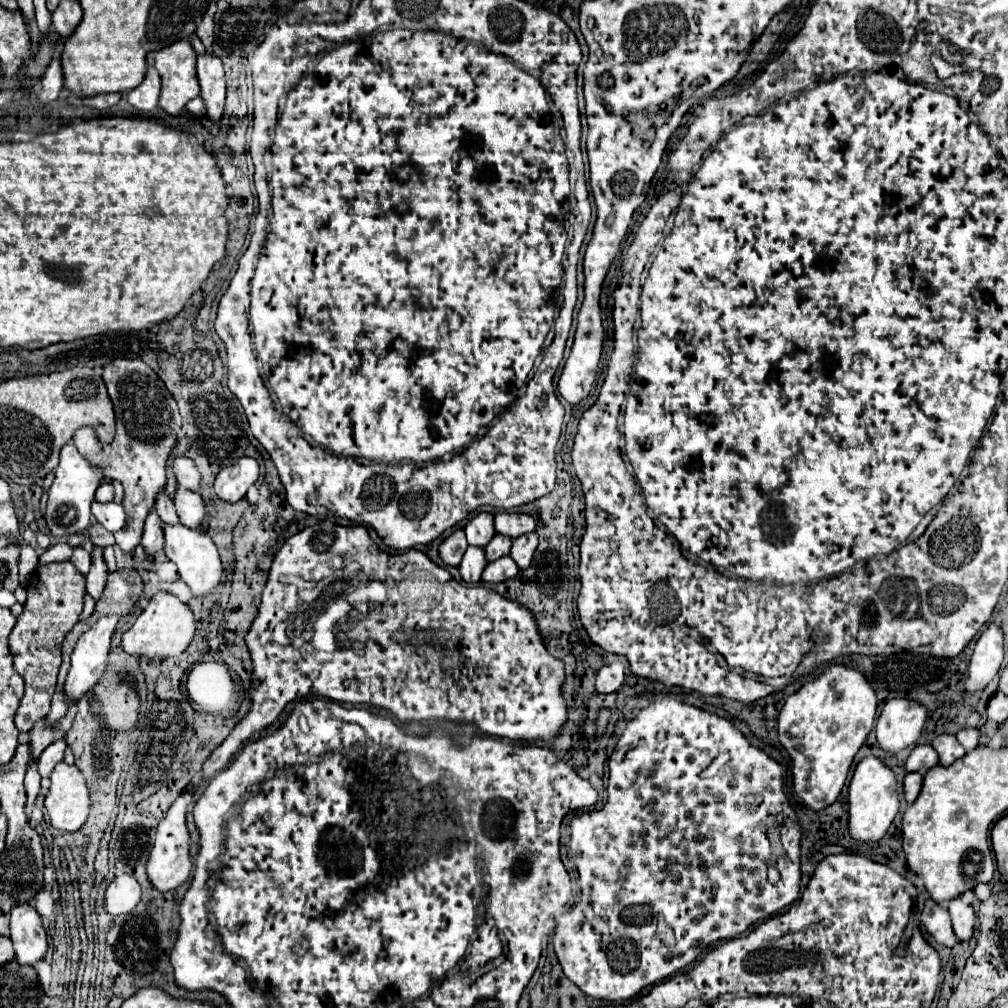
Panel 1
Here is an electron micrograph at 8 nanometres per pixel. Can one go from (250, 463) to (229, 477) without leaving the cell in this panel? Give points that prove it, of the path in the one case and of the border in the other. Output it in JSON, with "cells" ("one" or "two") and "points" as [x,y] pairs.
{"cells":"one","points":[[241,477]]}

